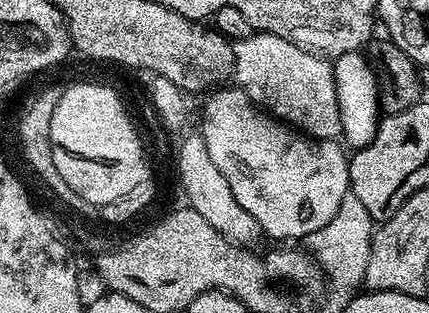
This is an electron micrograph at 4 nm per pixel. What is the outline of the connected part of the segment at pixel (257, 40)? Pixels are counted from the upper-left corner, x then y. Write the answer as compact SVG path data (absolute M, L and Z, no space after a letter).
M252 32L247 38L236 41L234 48L234 81L256 106L309 138L335 140L342 135L335 67L328 59L302 50L281 36L262 32Z

